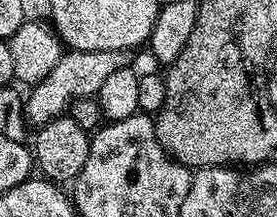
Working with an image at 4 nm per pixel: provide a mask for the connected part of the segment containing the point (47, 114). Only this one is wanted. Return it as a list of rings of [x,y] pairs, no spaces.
[[[66,50],[63,51],[59,62],[53,67],[52,72],[48,74],[39,84],[33,85],[29,89],[26,101],[26,118],[31,125],[41,126],[50,120],[55,120],[57,116],[63,115],[69,109],[73,101],[84,98],[85,96],[97,97],[100,86],[104,86],[104,81],[116,70],[131,67],[131,53],[129,51],[121,52],[120,50]]]

